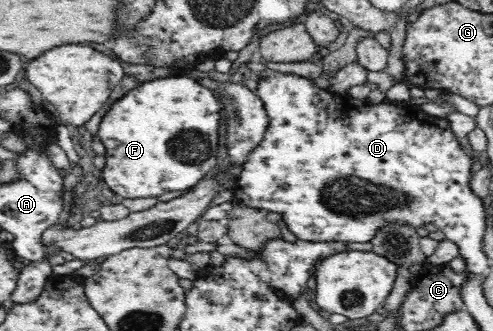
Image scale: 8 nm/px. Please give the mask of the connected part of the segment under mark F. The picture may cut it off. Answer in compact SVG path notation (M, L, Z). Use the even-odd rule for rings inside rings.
M184 74L169 75L166 77L158 77L147 81L139 82L136 89L128 91L128 95L122 95L108 108L106 115L102 118L95 137L102 143L105 149L104 157L106 163L100 171L100 178L106 184L106 187L113 191L116 196L122 199L144 199L158 198L165 193L173 191L184 191L194 188L205 176L209 176L215 171L216 159L218 159L218 129L220 129L220 109L222 109L222 100L216 97L216 93L208 87L200 84L194 78L190 78Z

